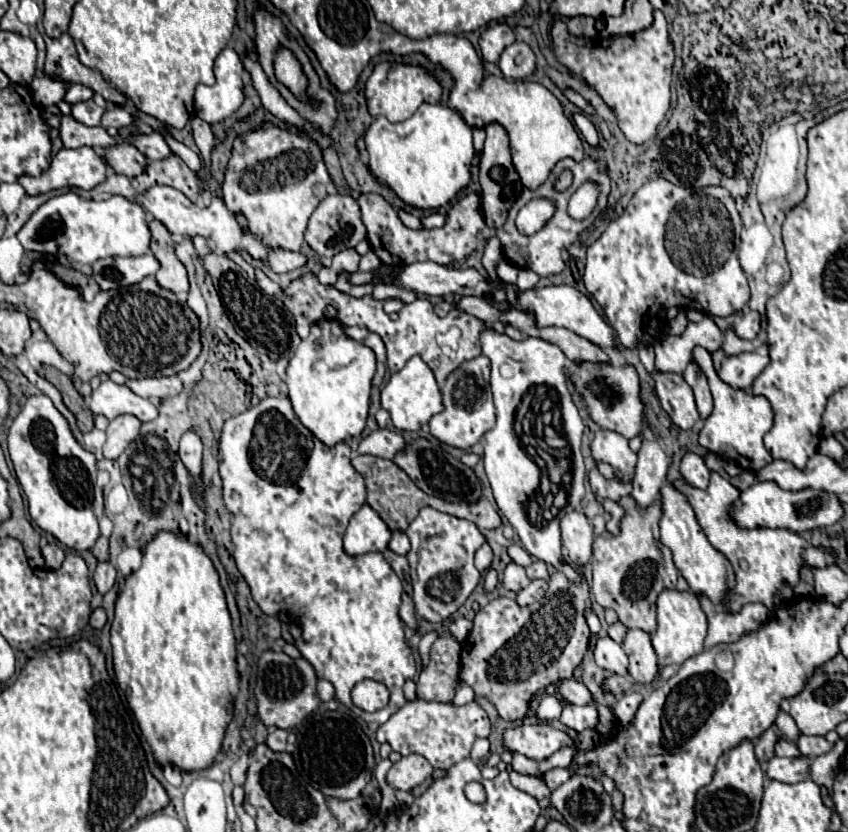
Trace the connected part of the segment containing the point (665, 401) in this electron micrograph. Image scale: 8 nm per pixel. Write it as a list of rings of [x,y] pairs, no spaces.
[[[656,372],[656,394],[662,402],[662,408],[670,414],[672,422],[682,430],[690,430],[700,420],[692,388],[684,382],[680,374]]]

